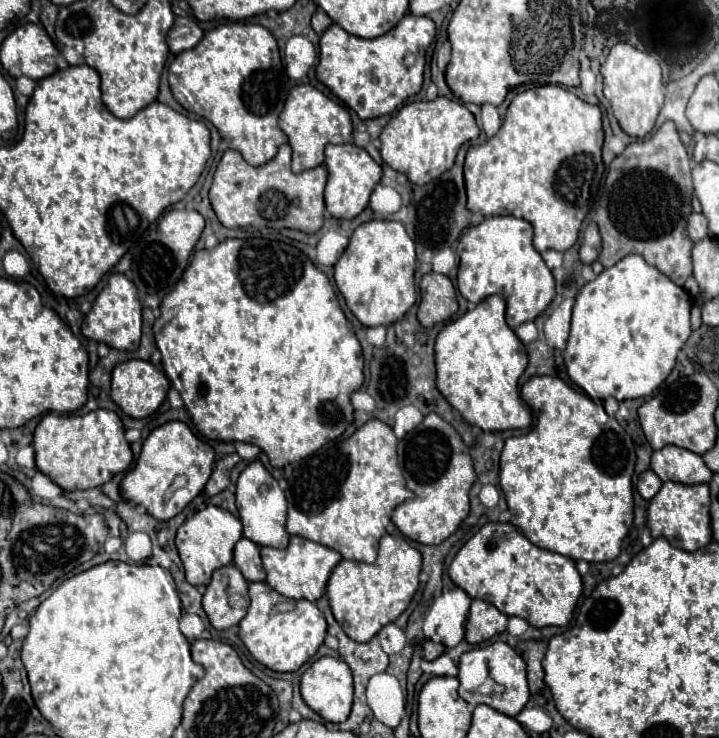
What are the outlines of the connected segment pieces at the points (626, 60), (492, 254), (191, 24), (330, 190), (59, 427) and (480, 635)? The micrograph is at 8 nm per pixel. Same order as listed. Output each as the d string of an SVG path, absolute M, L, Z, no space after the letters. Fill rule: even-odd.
M619 42L611 48L605 64L601 66L601 74L603 74L603 94L611 102L613 114L623 132L633 138L645 138L653 130L657 114L663 106L665 86L661 82L659 62L651 54L641 52L625 42Z
M495 216L485 218L481 224L471 226L459 240L457 254L461 258L459 262L459 274L457 274L457 288L459 292L473 304L479 304L491 294L499 294L507 302L507 324L511 328L517 328L523 322L535 320L553 300L555 296L555 280L547 264L543 262L541 254L533 248L533 226L527 220L515 218L515 216Z
M183 16L183 18L175 18L175 24L167 34L167 44L169 50L177 54L197 46L201 38L203 38L203 30L197 26L197 22L191 16Z
M327 144L325 146L325 166L329 180L325 186L325 206L331 216L341 220L353 220L369 206L369 196L381 180L381 166L359 146L355 144Z
M95 410L85 416L45 414L33 436L37 468L67 492L103 486L115 474L125 472L133 460L123 422L111 410Z
M473 600L465 626L465 640L469 644L487 642L507 628L507 620L509 618L493 604L485 600Z

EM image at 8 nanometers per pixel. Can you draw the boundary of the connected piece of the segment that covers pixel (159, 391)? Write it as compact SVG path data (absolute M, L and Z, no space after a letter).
M127 360L113 368L113 382L111 382L111 398L115 404L131 418L145 418L153 414L163 400L167 398L167 392L171 388L169 378L159 366L153 366L145 360Z

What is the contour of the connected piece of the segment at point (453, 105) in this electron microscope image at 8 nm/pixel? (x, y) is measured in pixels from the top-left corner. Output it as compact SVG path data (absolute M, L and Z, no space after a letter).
M437 96L431 102L405 104L381 132L381 158L393 170L403 172L413 184L421 186L447 172L457 156L457 150L473 138L479 138L479 126L473 114L455 100Z

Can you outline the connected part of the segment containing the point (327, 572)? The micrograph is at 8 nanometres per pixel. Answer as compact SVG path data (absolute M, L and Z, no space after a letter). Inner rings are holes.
M291 536L291 542L287 548L277 550L277 548L261 548L261 560L263 560L263 568L267 572L267 584L277 590L279 594L293 598L293 600L309 600L309 602L317 602L327 588L327 580L331 576L331 570L341 562L341 554L321 546L317 542L305 540L301 536Z

